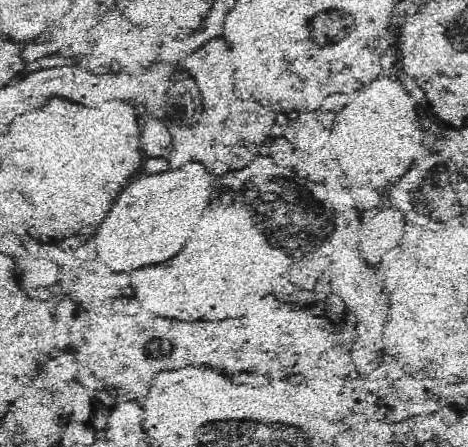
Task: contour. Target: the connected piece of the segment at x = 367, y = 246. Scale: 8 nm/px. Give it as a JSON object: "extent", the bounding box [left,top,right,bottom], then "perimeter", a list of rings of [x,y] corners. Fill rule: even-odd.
{"extent":[359,206,405,264],"perimeter":[[[387,206],[379,210],[369,222],[363,224],[361,242],[359,242],[359,250],[363,258],[369,264],[377,264],[383,254],[399,246],[403,228],[405,228],[403,214],[397,208]]]}

